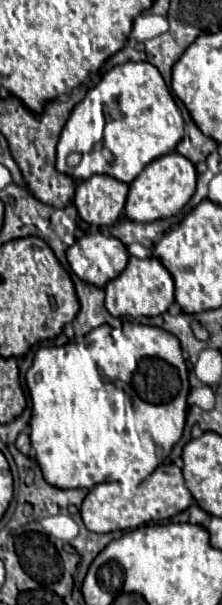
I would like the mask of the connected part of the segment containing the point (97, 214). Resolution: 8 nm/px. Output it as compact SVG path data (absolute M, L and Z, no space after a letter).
M94 174L76 186L74 206L82 220L96 226L110 226L120 218L128 194L128 184L108 174Z

